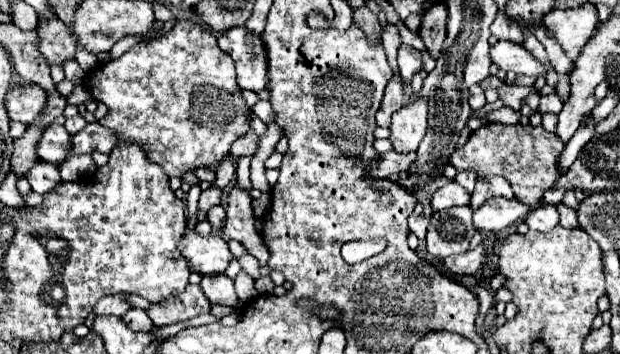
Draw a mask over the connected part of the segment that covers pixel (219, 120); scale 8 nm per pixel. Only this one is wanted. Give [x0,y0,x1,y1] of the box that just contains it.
[84,19,252,177]

